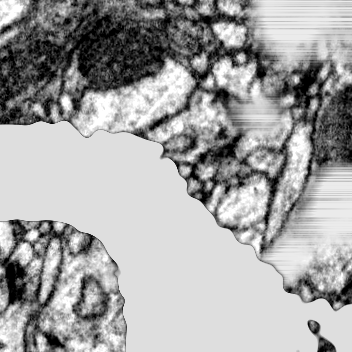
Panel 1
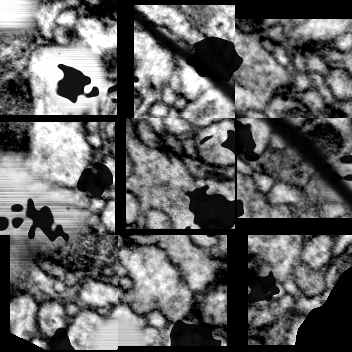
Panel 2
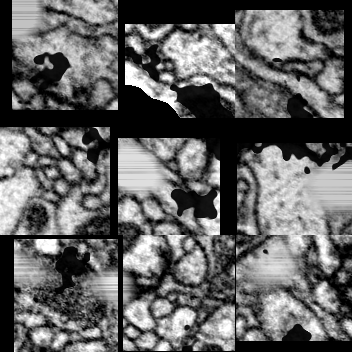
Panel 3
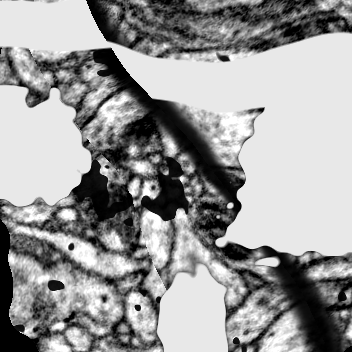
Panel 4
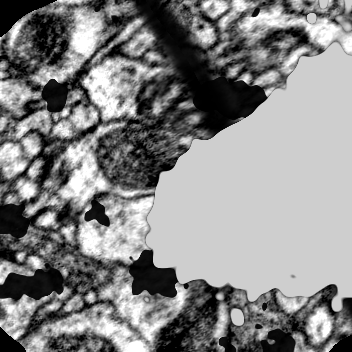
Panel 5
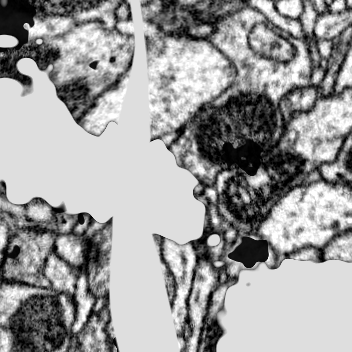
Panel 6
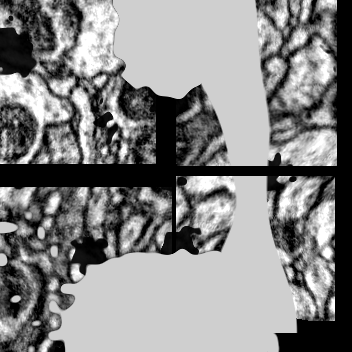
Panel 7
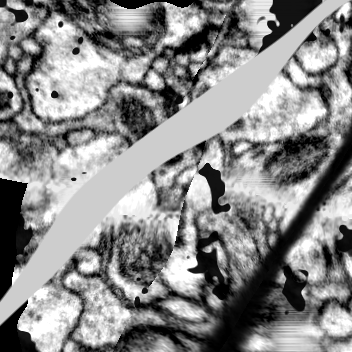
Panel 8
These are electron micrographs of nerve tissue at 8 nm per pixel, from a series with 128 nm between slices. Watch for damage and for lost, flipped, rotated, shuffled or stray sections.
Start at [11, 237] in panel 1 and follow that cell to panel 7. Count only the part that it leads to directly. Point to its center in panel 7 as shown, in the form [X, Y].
[12, 104]

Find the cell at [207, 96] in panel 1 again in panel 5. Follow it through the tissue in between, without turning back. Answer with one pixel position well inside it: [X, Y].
[128, 158]

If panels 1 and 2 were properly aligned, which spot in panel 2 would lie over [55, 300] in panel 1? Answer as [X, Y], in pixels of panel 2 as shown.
[181, 273]

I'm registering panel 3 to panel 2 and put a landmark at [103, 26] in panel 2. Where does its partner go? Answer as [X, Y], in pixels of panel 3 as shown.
[133, 257]

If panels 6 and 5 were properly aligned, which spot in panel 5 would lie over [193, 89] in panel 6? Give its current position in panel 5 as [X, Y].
[122, 211]

